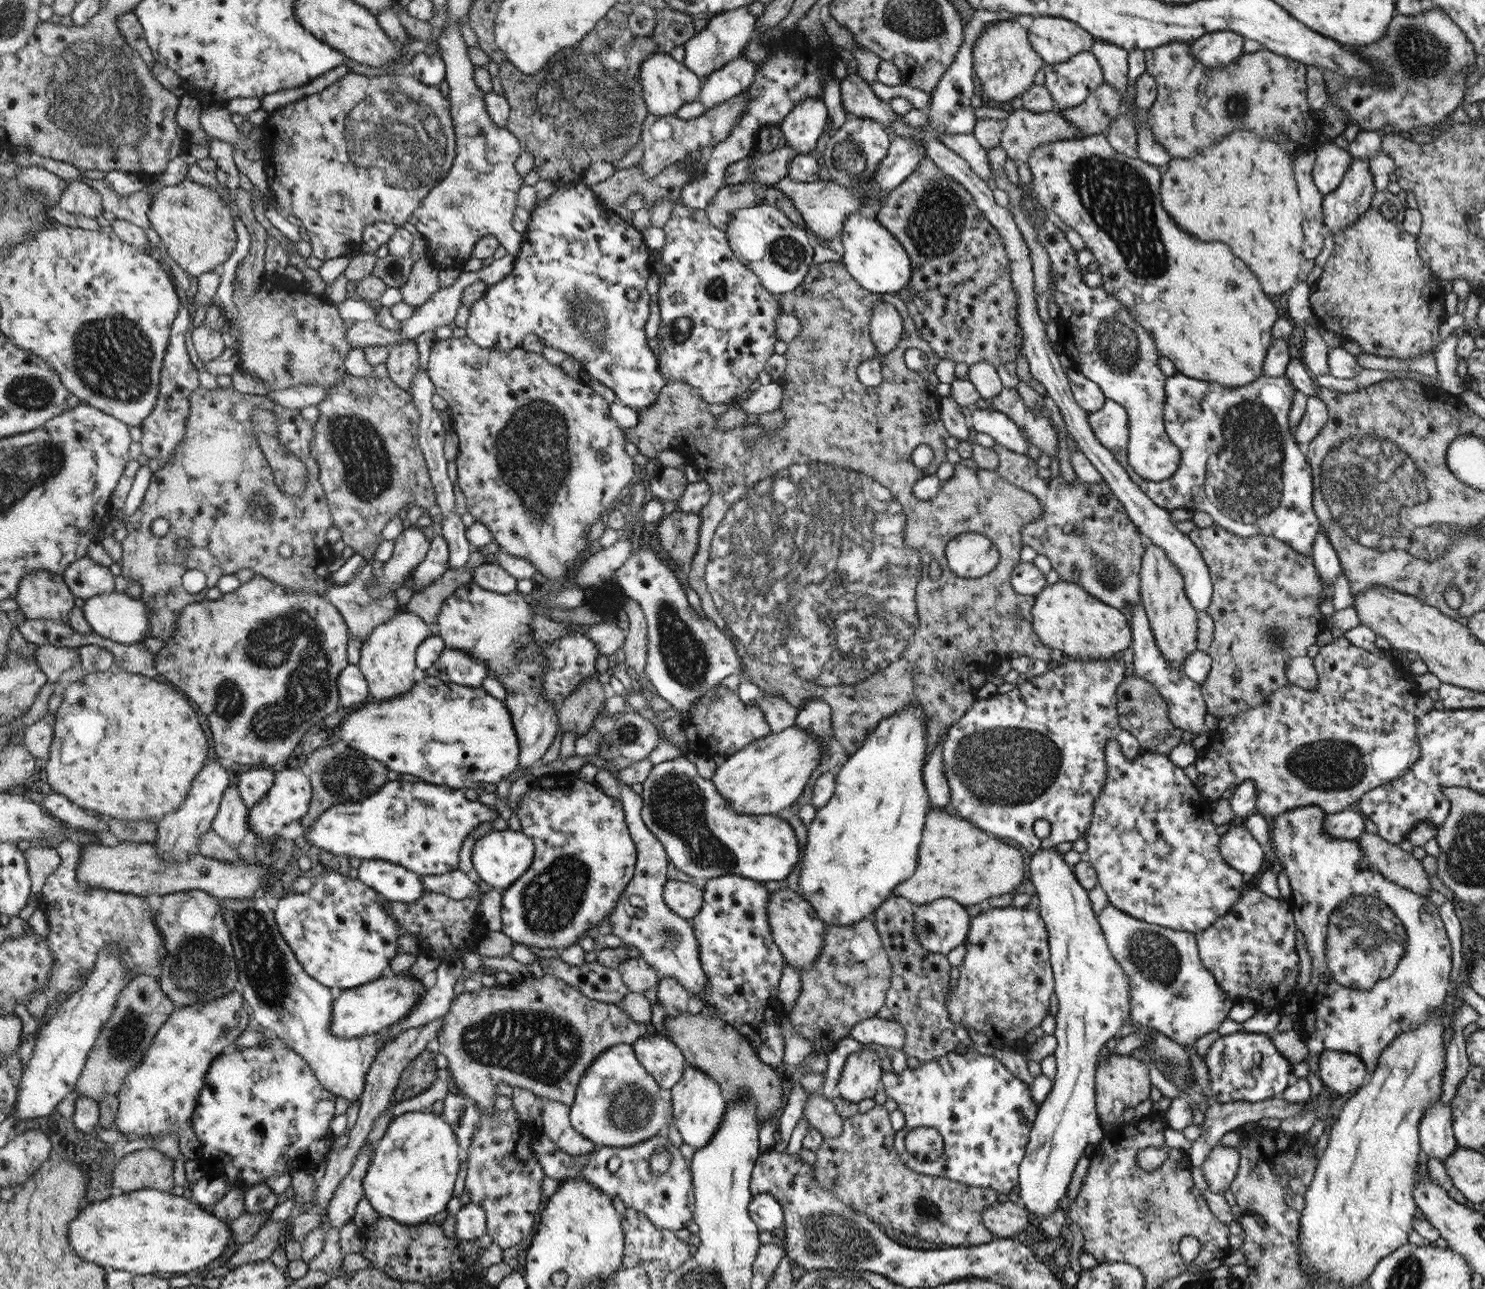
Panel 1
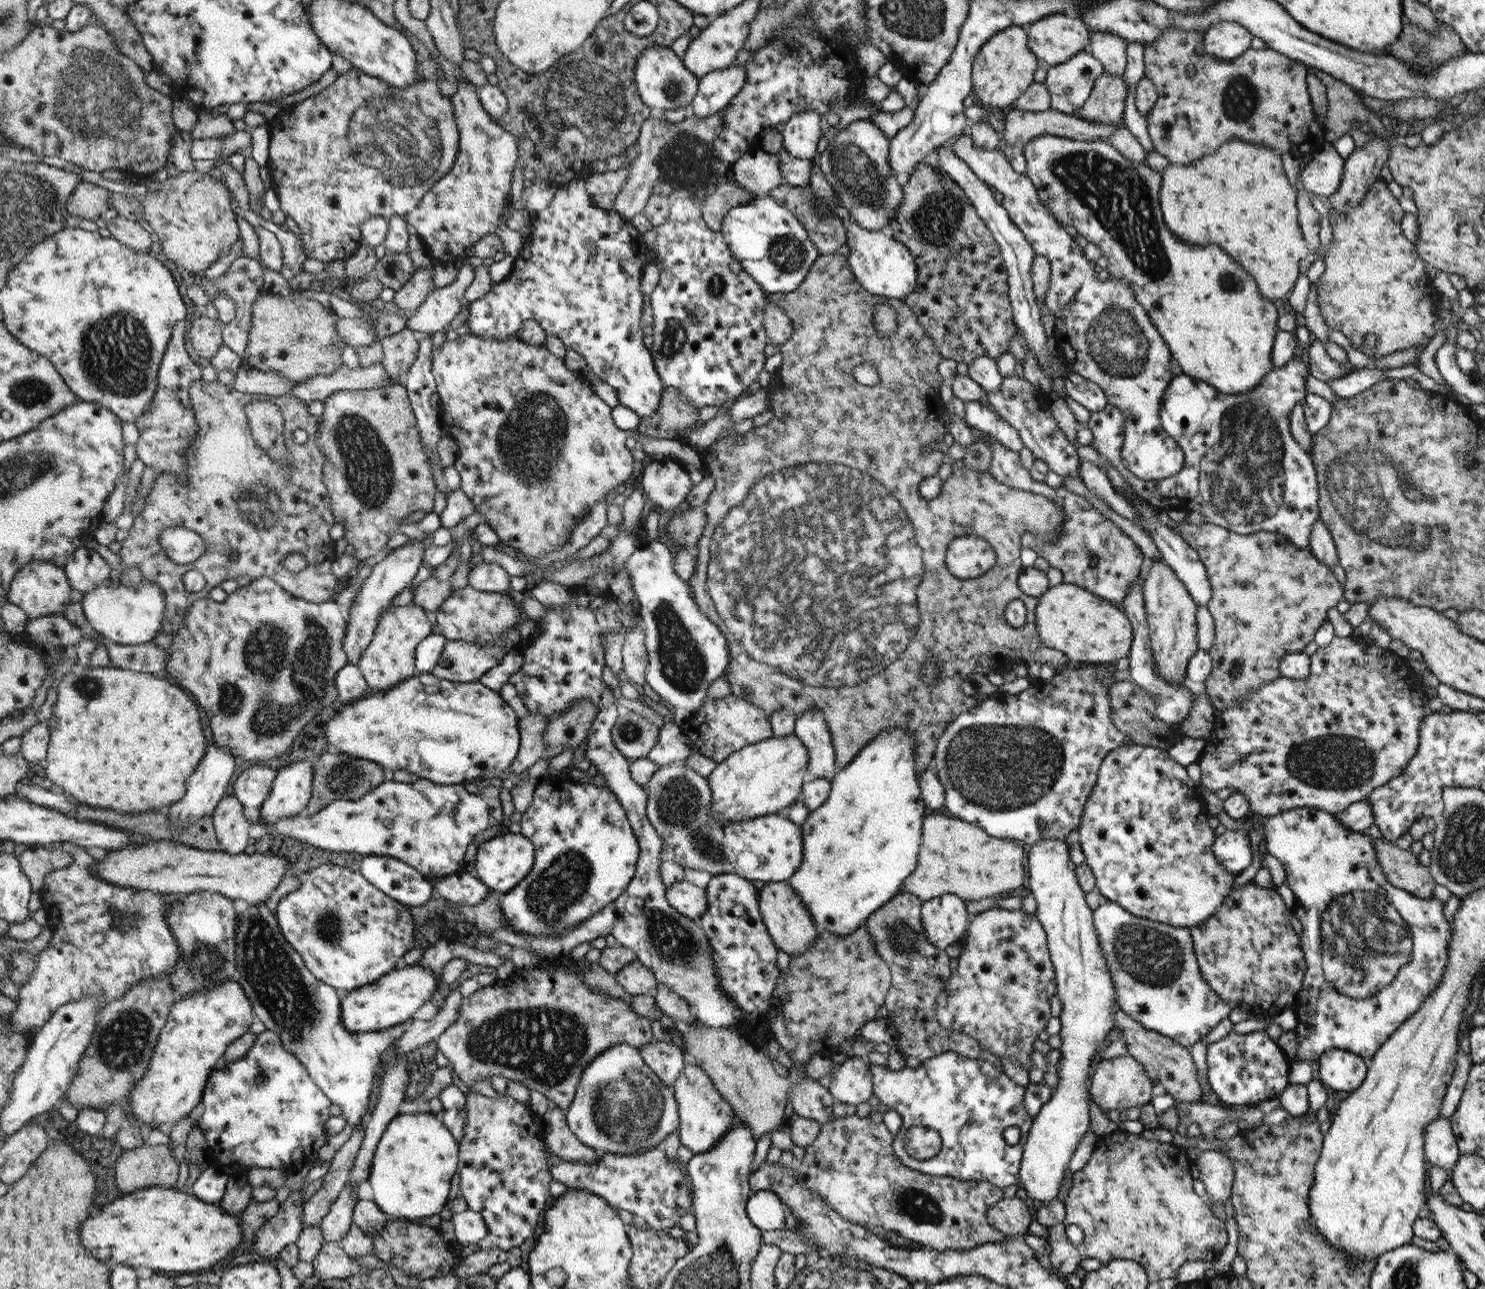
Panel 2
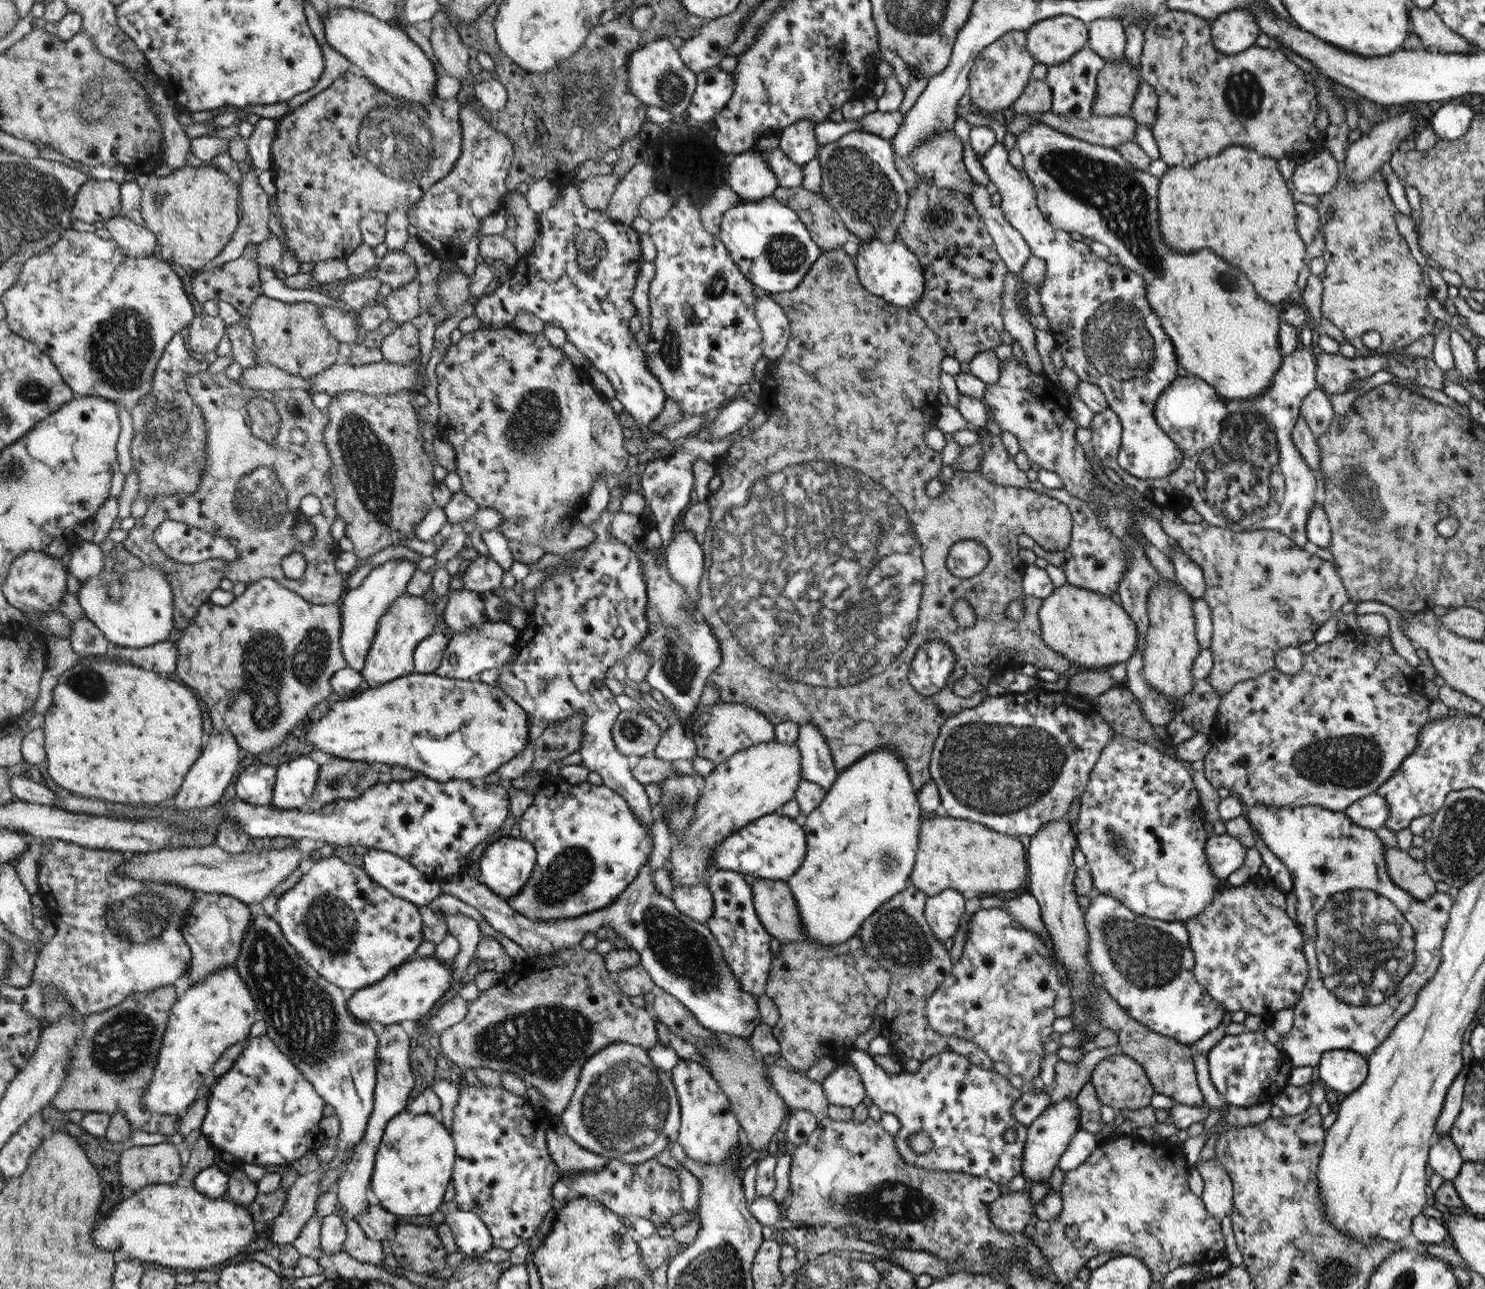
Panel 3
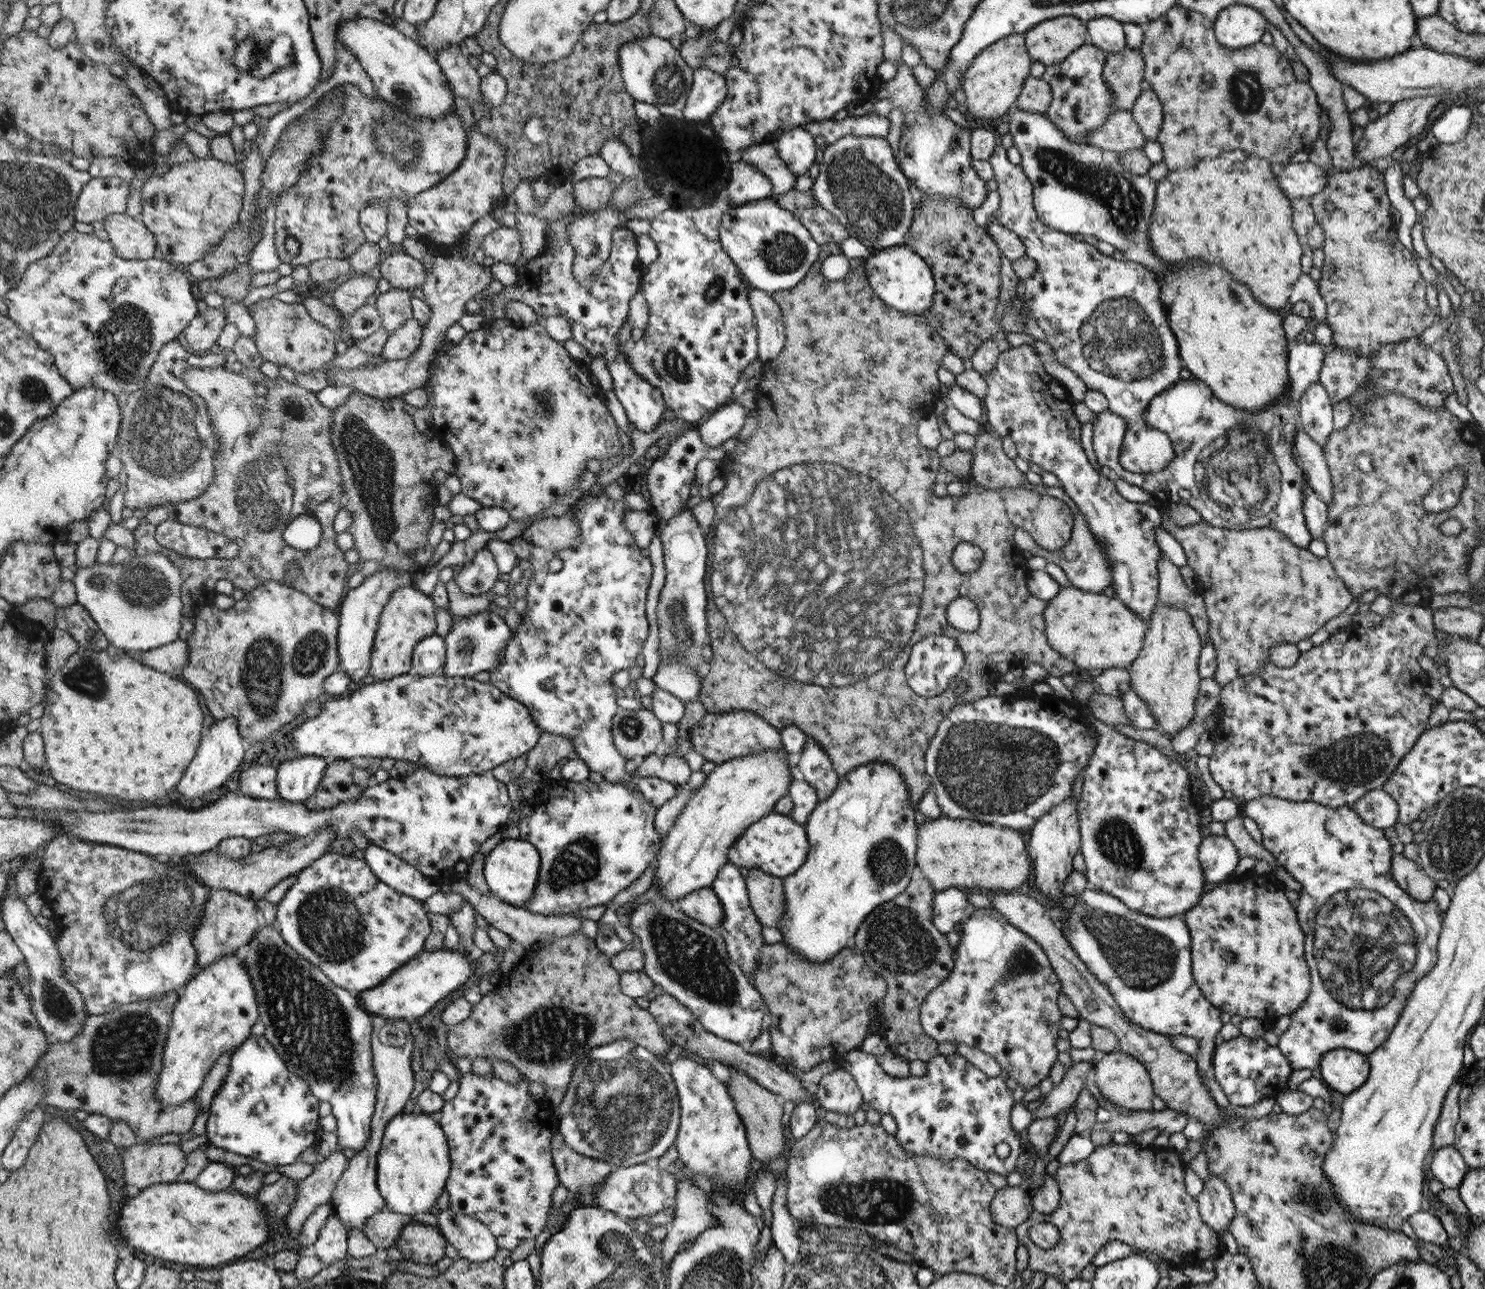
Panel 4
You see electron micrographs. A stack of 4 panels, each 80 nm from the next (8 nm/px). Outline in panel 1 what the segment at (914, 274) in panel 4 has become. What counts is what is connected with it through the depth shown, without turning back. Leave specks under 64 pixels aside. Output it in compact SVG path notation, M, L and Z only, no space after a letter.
M860 211L846 215L842 231L842 247L844 247L844 262L848 273L868 292L883 295L898 294L903 291L910 276L912 267L910 257L904 250L902 242L894 234L877 222L868 220Z

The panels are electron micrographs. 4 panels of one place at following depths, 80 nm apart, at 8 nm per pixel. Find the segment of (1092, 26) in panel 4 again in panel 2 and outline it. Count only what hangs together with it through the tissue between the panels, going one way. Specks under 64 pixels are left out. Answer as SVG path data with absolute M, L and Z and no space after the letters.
M1090 31L1091 41L1089 52L1103 64L1103 70L1108 74L1124 74L1127 65L1127 43L1119 34Z

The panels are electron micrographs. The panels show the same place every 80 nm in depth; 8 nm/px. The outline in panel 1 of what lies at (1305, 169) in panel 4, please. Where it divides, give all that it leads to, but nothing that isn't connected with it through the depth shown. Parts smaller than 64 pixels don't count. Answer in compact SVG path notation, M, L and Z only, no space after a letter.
M1334 142L1324 143L1320 149L1315 149L1315 165L1311 175L1323 195L1338 188L1353 159L1348 151Z

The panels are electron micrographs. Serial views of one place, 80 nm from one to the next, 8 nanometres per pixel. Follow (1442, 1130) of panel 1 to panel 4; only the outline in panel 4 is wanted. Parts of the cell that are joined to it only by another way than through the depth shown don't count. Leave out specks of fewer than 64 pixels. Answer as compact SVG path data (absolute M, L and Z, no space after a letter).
M1448 1145L1433 1152L1429 1175L1442 1183L1444 1188L1454 1190L1460 1188L1468 1169L1460 1151L1453 1145Z

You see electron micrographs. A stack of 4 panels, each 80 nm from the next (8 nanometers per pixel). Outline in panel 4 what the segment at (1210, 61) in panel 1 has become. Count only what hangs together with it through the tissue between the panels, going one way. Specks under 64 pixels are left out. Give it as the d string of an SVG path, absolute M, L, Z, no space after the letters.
M1243 4L1228 6L1213 21L1215 37L1222 46L1230 50L1237 50L1260 42L1268 25L1269 23L1260 11Z

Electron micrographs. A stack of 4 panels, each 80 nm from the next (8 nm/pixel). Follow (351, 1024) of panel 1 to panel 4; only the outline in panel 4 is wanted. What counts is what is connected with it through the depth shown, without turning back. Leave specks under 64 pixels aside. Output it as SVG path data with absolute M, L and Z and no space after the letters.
M441 948L436 951L423 950L410 962L400 967L396 973L388 976L378 987L358 994L359 1006L371 1016L377 1014L384 1018L400 1018L402 1020L420 1019L439 1000L446 998L458 986L466 983L474 976L475 960L469 958L470 952Z

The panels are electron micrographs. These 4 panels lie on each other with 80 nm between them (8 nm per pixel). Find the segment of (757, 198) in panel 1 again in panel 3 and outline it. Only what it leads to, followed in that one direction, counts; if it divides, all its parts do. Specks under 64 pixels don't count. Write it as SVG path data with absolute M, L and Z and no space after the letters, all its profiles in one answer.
M728 184L717 188L708 200L698 207L704 229L708 233L719 234L722 231L723 217L742 202L744 201L739 193L734 192Z

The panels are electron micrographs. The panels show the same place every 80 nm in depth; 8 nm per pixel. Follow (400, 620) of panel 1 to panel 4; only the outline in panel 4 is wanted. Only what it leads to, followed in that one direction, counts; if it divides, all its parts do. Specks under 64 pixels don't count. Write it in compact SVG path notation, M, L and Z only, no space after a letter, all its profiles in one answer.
M409 583L390 595L382 611L371 652L369 673L374 680L388 680L410 672L415 647L436 630L436 613L428 594L416 590Z

